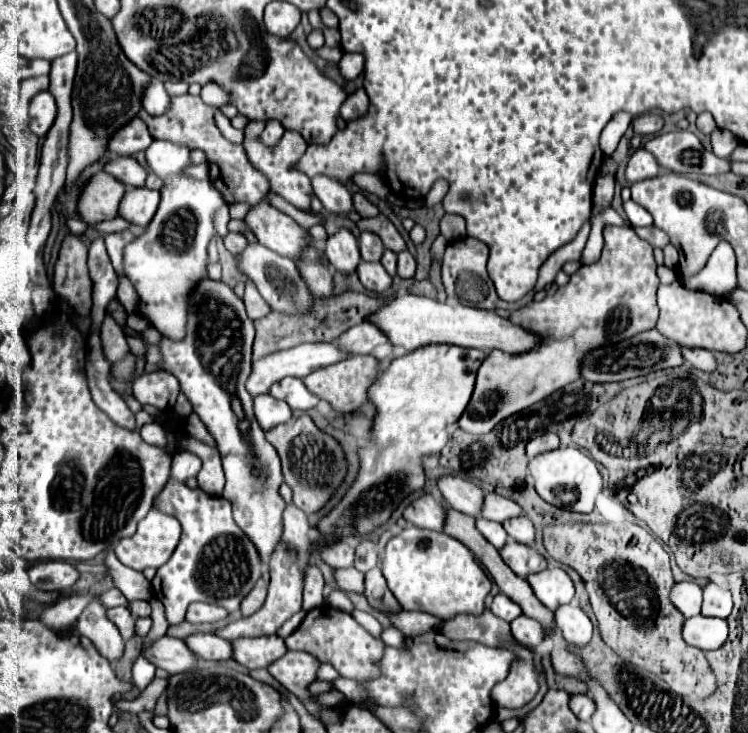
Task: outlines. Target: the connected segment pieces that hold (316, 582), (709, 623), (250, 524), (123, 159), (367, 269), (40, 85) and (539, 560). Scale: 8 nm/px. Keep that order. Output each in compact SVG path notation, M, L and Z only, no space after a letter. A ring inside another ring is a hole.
M310 564L306 570L306 578L304 578L304 602L302 602L304 612L310 612L312 608L322 606L324 602L322 588L324 588L324 578L320 570L316 568L316 564Z
M702 614L692 616L682 626L682 638L686 644L700 650L716 650L728 638L728 624L720 618L706 618Z
M202 280L196 286L196 292L190 296L190 308L188 308L188 334L182 342L172 342L162 338L160 352L164 356L162 368L172 372L180 380L180 390L186 394L186 398L192 402L194 412L204 422L206 430L212 434L216 448L222 456L222 466L226 474L226 486L224 486L224 498L230 500L234 520L236 524L248 534L248 538L256 544L262 562L268 564L268 558L280 540L282 534L282 512L286 508L286 502L278 494L278 486L282 484L282 470L280 470L280 458L276 454L276 448L264 438L264 430L256 426L256 418L252 414L252 396L246 392L244 384L250 374L252 366L252 320L242 314L242 300L224 284L224 282L212 282ZM232 398L238 398L242 404L244 418L238 418L232 410Z
M116 156L110 158L104 164L104 172L108 172L110 176L114 176L118 182L122 182L124 186L144 186L146 182L146 170L130 156Z
M362 260L356 272L358 272L360 282L364 284L364 288L372 290L376 294L386 292L392 284L392 278L388 276L388 272L384 270L384 266L380 262L364 262Z
M36 76L22 82L22 98L30 100L34 94L48 90L48 76Z
M506 542L506 546L500 550L500 556L520 578L526 578L528 574L546 568L544 556L520 542Z

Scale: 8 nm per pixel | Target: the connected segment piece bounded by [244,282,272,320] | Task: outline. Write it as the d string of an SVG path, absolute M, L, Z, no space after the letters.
M246 282L244 304L246 304L246 312L252 320L258 320L258 318L266 316L272 310L272 308L268 308L268 302L264 302L264 298L258 294L256 286L252 286L252 282Z

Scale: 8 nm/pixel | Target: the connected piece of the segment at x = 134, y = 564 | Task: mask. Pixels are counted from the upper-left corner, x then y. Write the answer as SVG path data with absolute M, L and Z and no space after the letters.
M152 508L138 524L136 534L122 538L114 552L124 566L142 572L144 568L160 568L166 564L178 544L178 538L180 524L176 518L160 514Z

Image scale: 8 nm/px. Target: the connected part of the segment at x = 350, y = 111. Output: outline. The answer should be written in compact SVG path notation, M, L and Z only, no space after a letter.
M358 88L352 94L348 94L348 98L344 100L344 104L340 108L340 116L344 120L352 120L352 118L366 114L366 108L368 108L368 96L366 96L364 88Z

